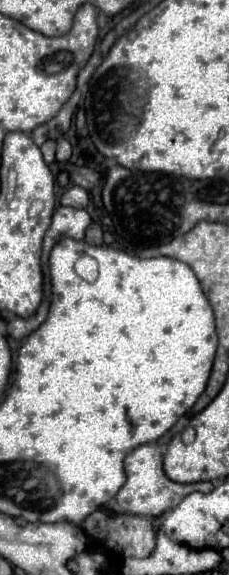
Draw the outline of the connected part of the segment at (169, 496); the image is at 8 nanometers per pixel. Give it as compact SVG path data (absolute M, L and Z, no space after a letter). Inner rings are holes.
M144 444L132 450L124 458L126 470L126 484L120 488L114 500L114 508L124 514L138 514L138 516L160 516L162 512L178 506L188 494L192 492L208 492L212 490L212 482L194 482L194 484L180 484L172 482L162 470L162 452L156 444Z

